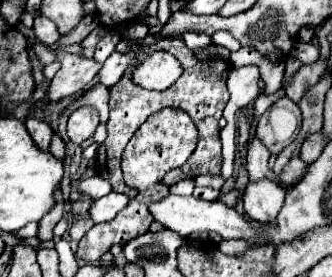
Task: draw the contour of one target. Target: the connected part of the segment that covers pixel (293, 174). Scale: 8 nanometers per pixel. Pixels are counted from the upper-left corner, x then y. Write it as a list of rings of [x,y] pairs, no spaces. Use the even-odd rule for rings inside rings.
[[[293,157],[293,159],[289,161],[289,165],[285,165],[285,169],[283,169],[283,173],[281,173],[279,179],[281,179],[285,185],[293,185],[297,179],[303,177],[305,171],[307,171],[307,163],[305,163],[301,157]]]

